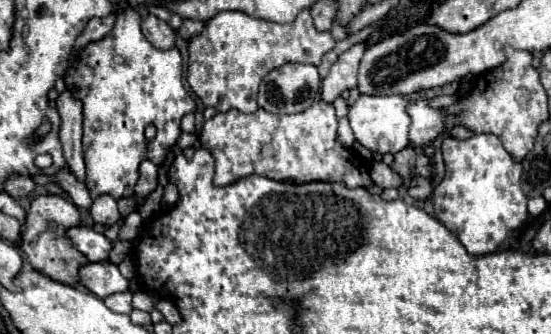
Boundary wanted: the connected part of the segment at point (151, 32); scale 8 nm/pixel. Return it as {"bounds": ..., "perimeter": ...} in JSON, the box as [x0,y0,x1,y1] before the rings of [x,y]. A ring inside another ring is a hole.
{"bounds":[142,16,174,50],"perimeter":[[[146,16],[142,20],[142,34],[146,36],[146,40],[154,46],[154,48],[160,48],[160,50],[166,50],[166,48],[172,48],[174,46],[174,30],[160,18],[156,16]]]}

